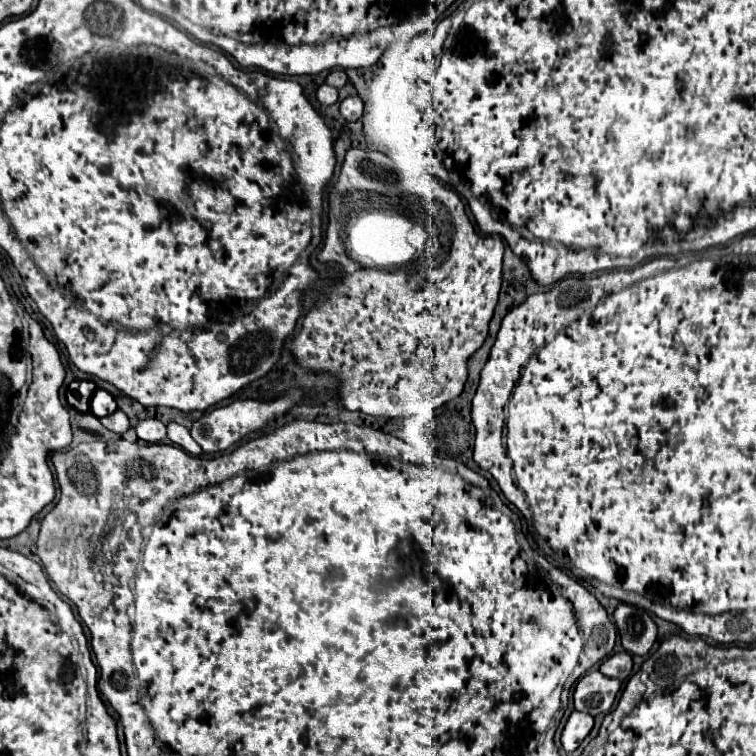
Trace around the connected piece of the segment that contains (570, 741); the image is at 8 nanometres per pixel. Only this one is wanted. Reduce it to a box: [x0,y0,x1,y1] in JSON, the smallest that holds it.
[561,711,593,753]

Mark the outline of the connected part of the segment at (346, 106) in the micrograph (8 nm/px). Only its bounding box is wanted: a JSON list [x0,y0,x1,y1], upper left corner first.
[341,97,363,121]

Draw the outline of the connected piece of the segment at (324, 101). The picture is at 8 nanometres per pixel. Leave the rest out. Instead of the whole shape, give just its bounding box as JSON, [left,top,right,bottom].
[317,83,337,105]

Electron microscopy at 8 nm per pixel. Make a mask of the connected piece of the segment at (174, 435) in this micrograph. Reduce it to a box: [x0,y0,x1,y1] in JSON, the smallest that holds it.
[167,423,201,455]

